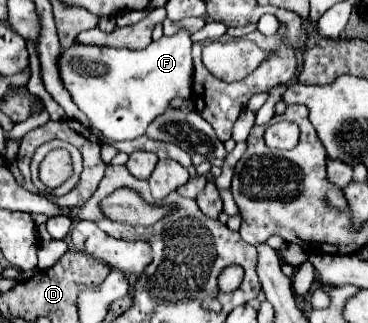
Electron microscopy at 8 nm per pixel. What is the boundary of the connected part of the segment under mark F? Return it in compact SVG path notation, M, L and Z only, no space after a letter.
M178 31L172 37L152 41L142 51L72 45L60 57L60 73L74 103L88 115L90 123L114 141L136 139L160 117L172 99L192 95L190 33Z

